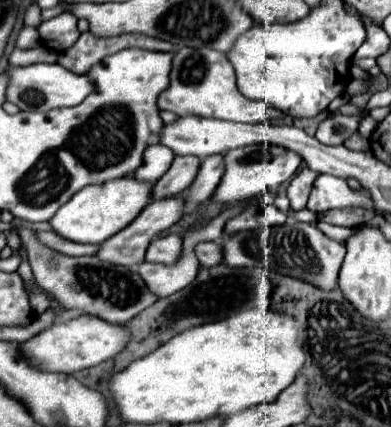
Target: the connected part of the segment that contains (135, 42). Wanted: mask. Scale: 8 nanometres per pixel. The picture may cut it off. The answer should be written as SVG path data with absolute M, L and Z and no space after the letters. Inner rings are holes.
M83 32L81 38L67 48L65 52L59 54L59 64L75 74L85 74L93 64L101 62L105 56L115 54L123 48L147 48L147 50L159 50L159 52L171 52L173 44L171 42L163 42L163 40L155 40L155 38L147 38L141 34L121 34L115 38L95 38L89 32Z

